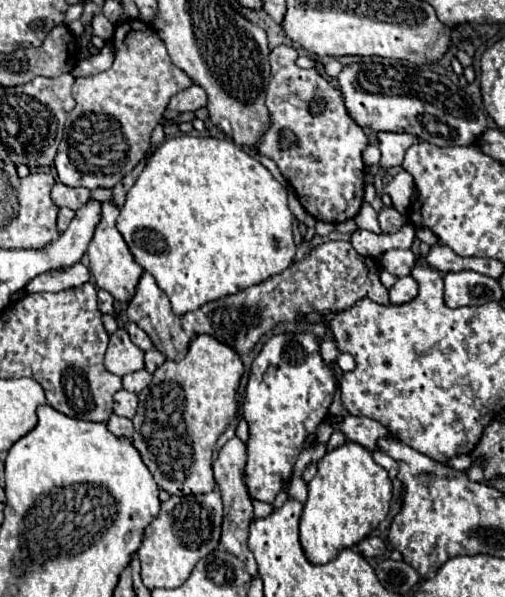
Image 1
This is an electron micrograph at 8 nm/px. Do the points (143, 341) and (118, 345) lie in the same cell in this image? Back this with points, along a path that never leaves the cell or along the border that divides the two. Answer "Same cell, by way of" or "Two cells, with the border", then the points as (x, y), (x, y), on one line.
Two cells, with the border (125, 328), (126, 331), (129, 333), (130, 339), (133, 341), (133, 344), (135, 344), (135, 346), (138, 346), (144, 353)

